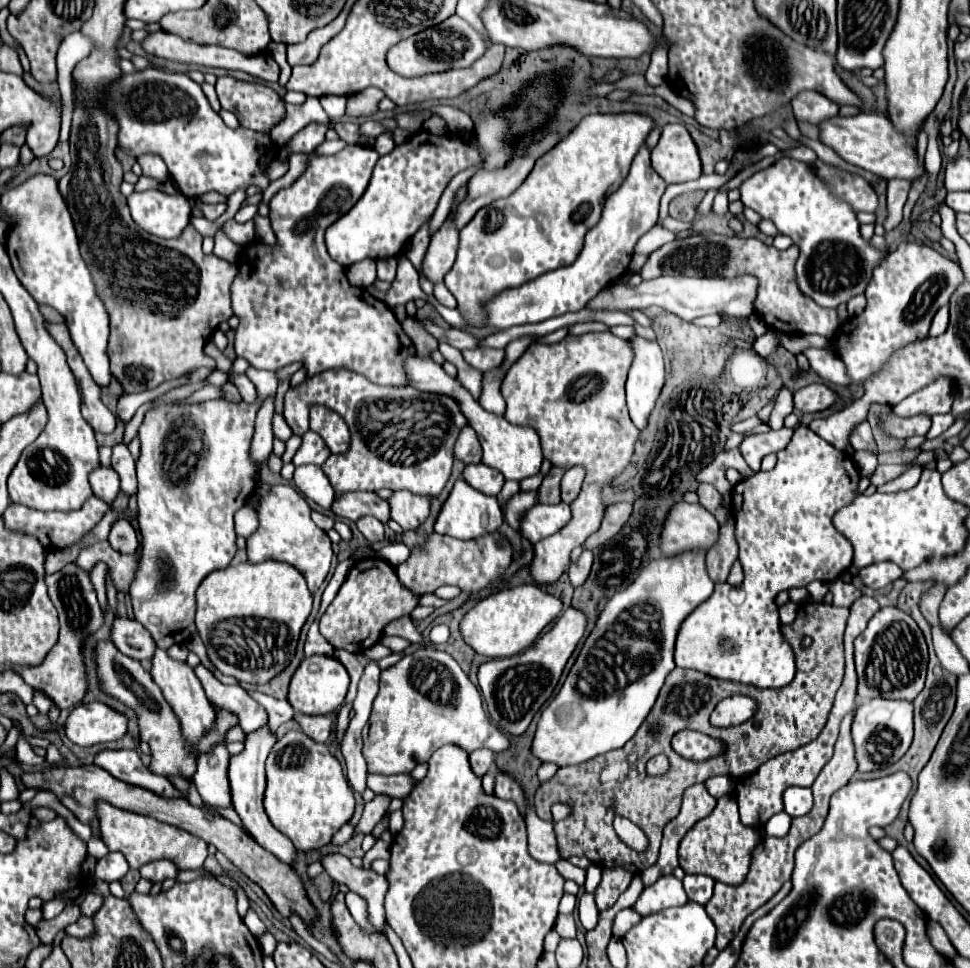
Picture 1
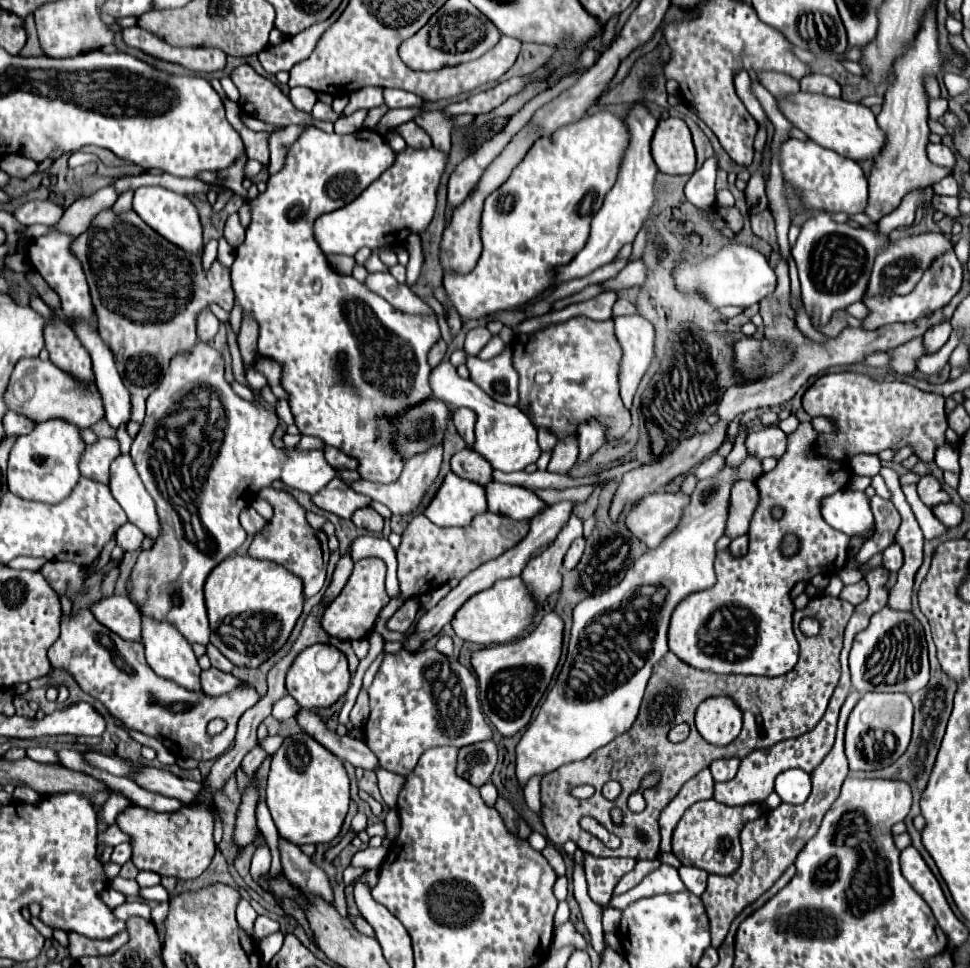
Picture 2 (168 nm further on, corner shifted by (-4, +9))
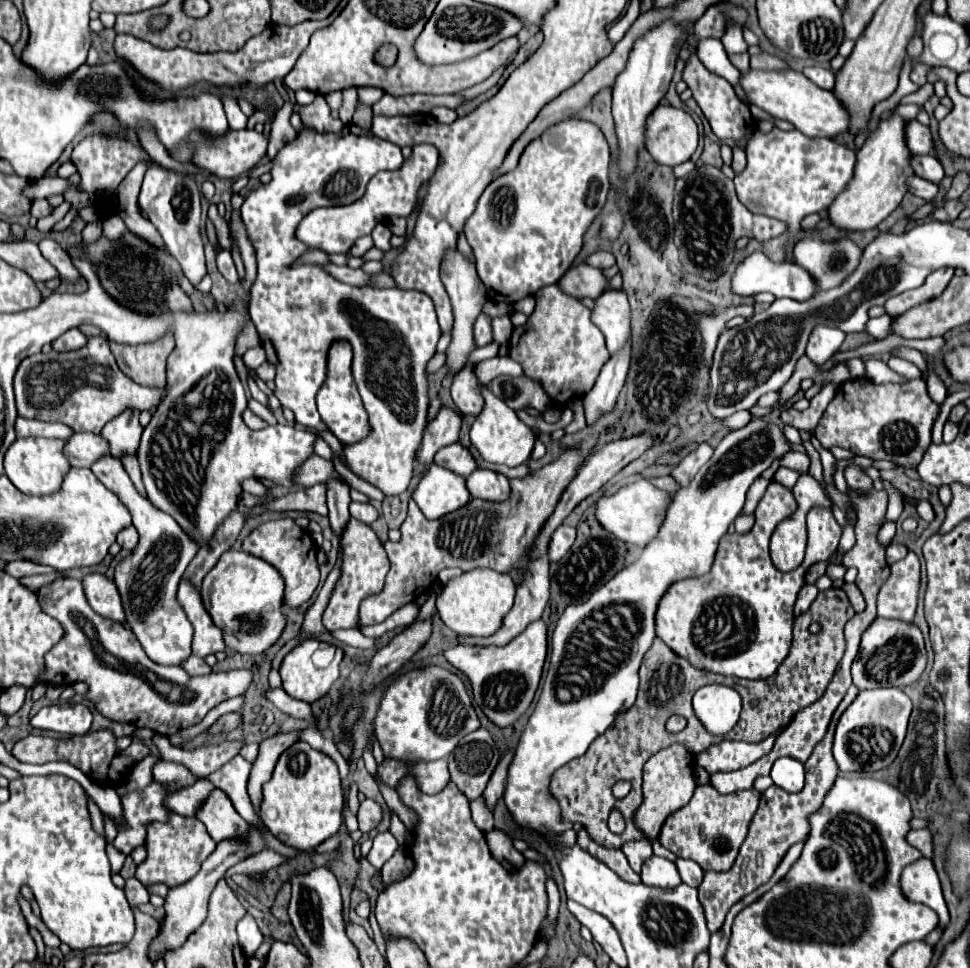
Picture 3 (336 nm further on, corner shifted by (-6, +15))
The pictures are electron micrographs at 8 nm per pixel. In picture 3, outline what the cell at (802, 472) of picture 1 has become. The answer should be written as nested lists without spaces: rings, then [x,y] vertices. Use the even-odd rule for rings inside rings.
[[[771,482],[755,508],[755,524],[747,534],[725,534],[719,542],[713,566],[707,574],[673,582],[655,612],[655,634],[695,668],[763,680],[775,674],[791,648],[793,606],[805,584],[807,570],[837,550],[841,530],[831,510],[813,506],[807,512],[807,552],[803,564],[793,572],[781,572],[769,558],[769,538],[775,526],[791,516],[795,502],[791,490]]]

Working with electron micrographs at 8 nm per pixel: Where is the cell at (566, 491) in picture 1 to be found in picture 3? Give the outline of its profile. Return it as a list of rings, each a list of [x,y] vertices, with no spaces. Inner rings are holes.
[[[629,346],[611,354],[611,358],[601,368],[599,380],[583,396],[587,422],[595,422],[599,416],[613,410],[615,400],[623,388],[623,380],[627,376],[627,368],[629,368]]]

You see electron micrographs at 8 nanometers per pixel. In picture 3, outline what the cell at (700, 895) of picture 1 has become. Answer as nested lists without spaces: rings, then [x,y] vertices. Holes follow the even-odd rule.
[[[677,858],[675,864],[677,864],[677,870],[681,874],[683,884],[693,886],[693,888],[697,888],[701,884],[703,870],[701,870],[701,866],[697,862],[691,862],[691,860],[685,860],[685,858]]]

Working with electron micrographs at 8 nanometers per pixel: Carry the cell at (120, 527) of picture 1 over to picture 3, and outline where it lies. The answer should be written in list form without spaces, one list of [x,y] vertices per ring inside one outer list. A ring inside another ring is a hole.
[[[129,526],[129,528],[125,528],[125,530],[121,530],[121,532],[117,534],[117,544],[119,544],[123,550],[133,550],[135,544],[137,544],[137,538],[139,538],[137,530],[135,530],[133,526]]]

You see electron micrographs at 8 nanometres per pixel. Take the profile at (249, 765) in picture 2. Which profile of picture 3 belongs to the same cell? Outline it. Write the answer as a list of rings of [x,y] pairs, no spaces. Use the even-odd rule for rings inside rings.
[[[235,756],[231,762],[227,762],[223,768],[219,768],[217,772],[213,772],[209,776],[209,780],[227,792],[227,796],[231,798],[235,810],[239,812],[239,816],[251,826],[261,830],[263,824],[259,822],[259,818],[255,816],[253,804],[249,800],[247,794],[247,780],[249,780],[249,772],[251,772],[251,764],[247,760],[243,760],[241,756]]]

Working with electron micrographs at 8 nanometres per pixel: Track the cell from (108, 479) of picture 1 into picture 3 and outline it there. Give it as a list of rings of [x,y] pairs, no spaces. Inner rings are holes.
[[[73,434],[65,440],[63,454],[75,468],[89,468],[93,460],[107,454],[107,442],[95,434]]]

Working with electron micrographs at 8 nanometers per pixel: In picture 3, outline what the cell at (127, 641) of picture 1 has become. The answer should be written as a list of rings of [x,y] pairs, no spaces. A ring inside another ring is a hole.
[[[89,574],[83,578],[83,590],[91,608],[115,622],[125,622],[125,612],[121,606],[121,596],[111,580],[103,574]]]

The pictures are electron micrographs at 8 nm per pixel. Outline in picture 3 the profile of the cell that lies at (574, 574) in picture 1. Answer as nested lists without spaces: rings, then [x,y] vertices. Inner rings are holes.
[[[559,526],[551,534],[549,548],[547,548],[547,558],[551,562],[561,560],[569,552],[569,548],[573,546],[573,542],[575,542],[575,528],[571,528],[571,526]]]

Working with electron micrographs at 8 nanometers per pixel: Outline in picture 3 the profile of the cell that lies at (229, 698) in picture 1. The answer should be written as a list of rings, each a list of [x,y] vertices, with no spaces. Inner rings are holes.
[[[191,654],[187,660],[183,660],[181,668],[183,668],[187,674],[191,674],[191,676],[211,674],[211,668],[205,664],[205,660],[203,660],[203,658],[199,658],[199,656],[193,656],[193,654]]]

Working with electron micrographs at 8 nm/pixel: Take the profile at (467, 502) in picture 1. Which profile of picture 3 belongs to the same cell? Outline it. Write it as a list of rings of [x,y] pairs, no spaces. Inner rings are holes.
[[[435,464],[427,468],[413,492],[413,500],[429,520],[465,506],[469,498],[463,478],[447,468],[437,468]]]

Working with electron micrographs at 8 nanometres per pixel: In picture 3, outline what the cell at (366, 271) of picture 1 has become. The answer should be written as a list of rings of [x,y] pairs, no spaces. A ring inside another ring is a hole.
[[[361,236],[355,240],[353,248],[351,248],[351,256],[363,256],[369,248],[373,248],[373,240],[371,236]]]

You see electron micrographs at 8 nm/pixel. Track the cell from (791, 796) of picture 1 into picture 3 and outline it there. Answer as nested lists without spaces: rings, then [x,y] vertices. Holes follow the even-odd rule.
[[[777,758],[771,768],[771,778],[779,788],[787,792],[799,792],[805,784],[805,770],[795,758]]]

